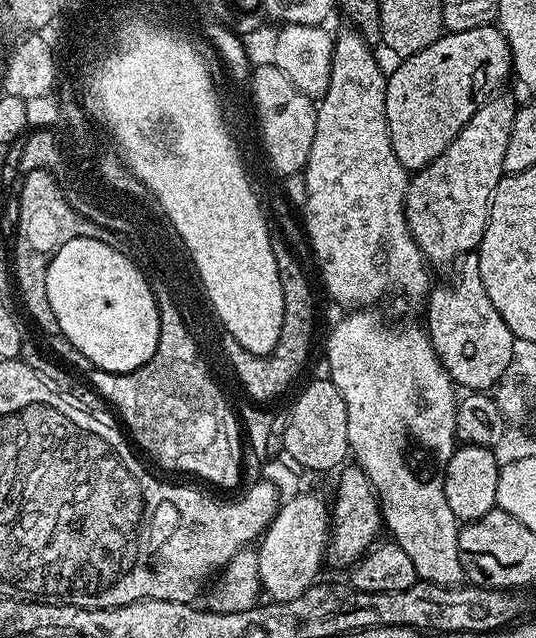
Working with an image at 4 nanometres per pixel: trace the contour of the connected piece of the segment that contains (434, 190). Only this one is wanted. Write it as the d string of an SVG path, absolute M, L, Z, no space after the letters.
M502 95L487 100L476 110L476 114L472 114L454 141L427 168L419 168L409 177L406 186L406 225L431 265L453 265L466 253L475 251L484 238L490 217L490 203L496 186L504 175L504 150L508 150L508 138L512 138L512 122L519 109L512 97Z

